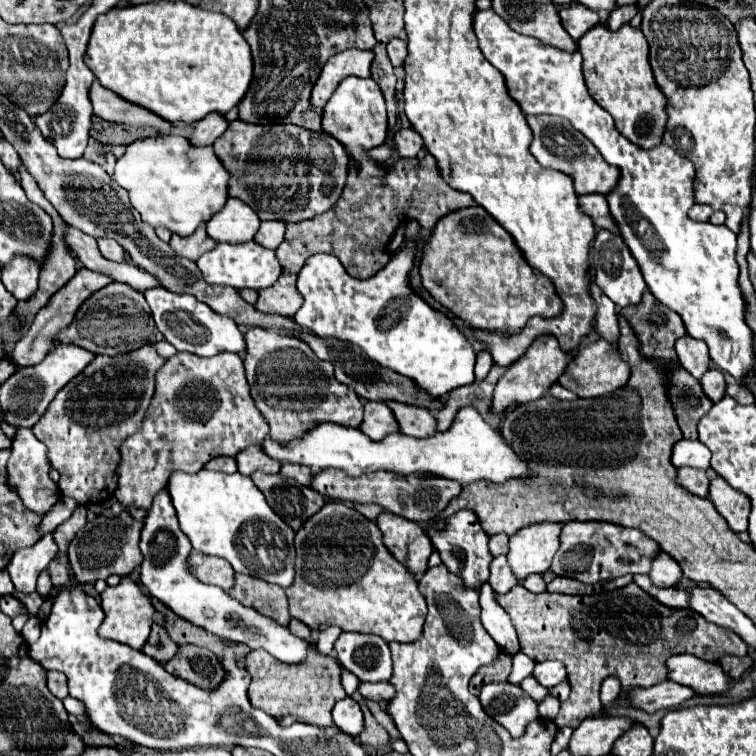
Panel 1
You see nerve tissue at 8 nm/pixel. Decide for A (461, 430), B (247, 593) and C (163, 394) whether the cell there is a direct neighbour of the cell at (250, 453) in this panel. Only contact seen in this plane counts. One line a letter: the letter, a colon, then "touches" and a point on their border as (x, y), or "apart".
A: touches (269, 454)
B: apart
C: touches (247, 445)

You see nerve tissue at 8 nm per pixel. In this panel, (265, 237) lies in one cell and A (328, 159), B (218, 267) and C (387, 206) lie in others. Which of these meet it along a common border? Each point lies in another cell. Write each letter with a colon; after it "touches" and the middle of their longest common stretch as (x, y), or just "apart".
A: touches (274, 220)
B: touches (263, 246)
C: touches (283, 237)

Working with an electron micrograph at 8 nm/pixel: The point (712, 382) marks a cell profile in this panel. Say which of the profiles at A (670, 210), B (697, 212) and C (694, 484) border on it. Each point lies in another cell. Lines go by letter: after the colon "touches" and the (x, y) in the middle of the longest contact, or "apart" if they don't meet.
A: touches (719, 368)
B: apart
C: apart

